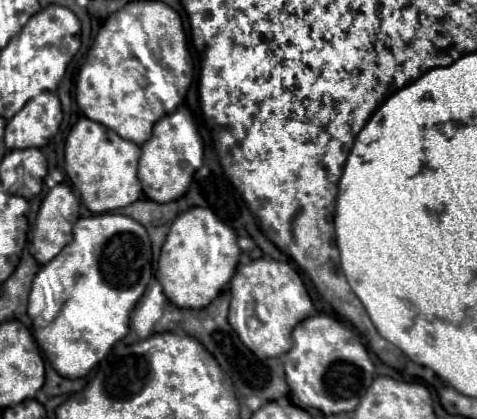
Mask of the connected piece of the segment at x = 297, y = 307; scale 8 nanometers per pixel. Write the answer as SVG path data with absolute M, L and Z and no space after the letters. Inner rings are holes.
M264 256L252 260L246 266L238 266L230 288L230 326L236 330L244 346L248 346L254 354L262 354L266 358L286 354L292 344L294 326L304 318L316 314L300 273L288 262L278 262L274 258Z

